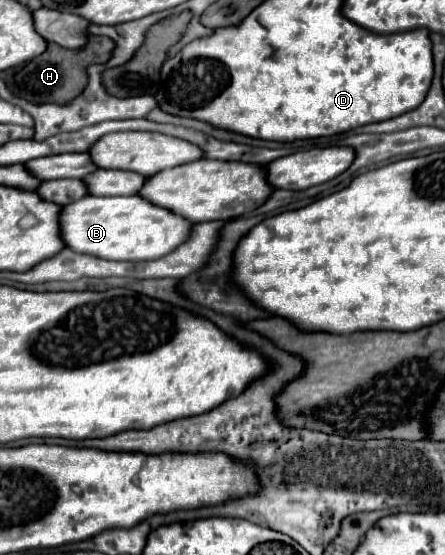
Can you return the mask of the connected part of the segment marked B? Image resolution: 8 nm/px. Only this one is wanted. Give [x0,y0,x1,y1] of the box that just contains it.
[60,196,190,260]

